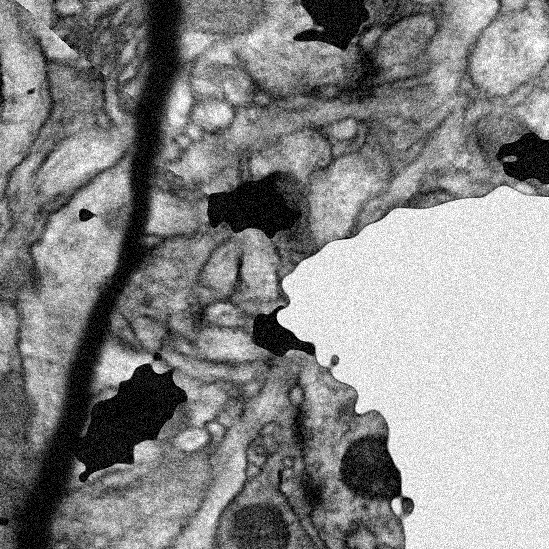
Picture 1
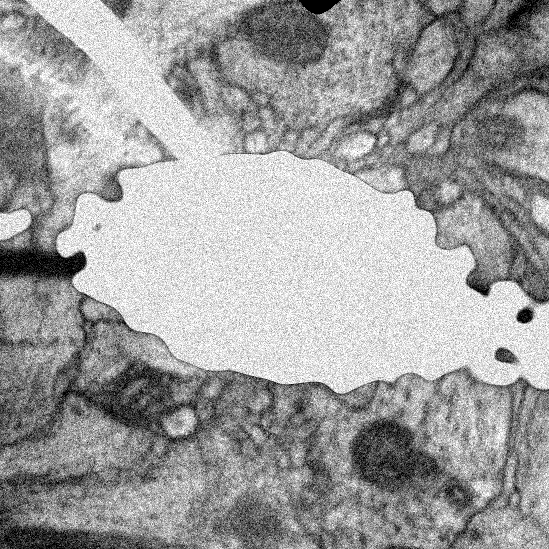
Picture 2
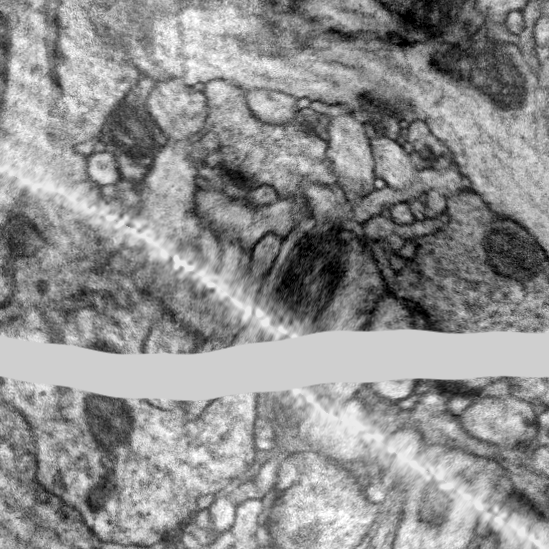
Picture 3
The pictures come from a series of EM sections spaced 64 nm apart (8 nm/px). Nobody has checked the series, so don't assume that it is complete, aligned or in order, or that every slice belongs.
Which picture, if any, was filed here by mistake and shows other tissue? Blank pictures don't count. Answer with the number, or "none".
none

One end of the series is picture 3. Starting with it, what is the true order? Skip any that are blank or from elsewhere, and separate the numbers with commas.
3, 2, 1

